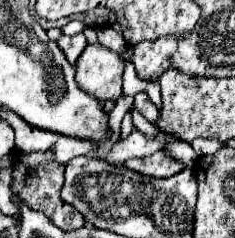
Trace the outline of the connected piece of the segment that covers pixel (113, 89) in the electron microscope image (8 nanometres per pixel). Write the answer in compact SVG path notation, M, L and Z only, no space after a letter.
M100 43L88 45L76 61L76 81L80 89L104 101L122 95L122 71L122 57Z

